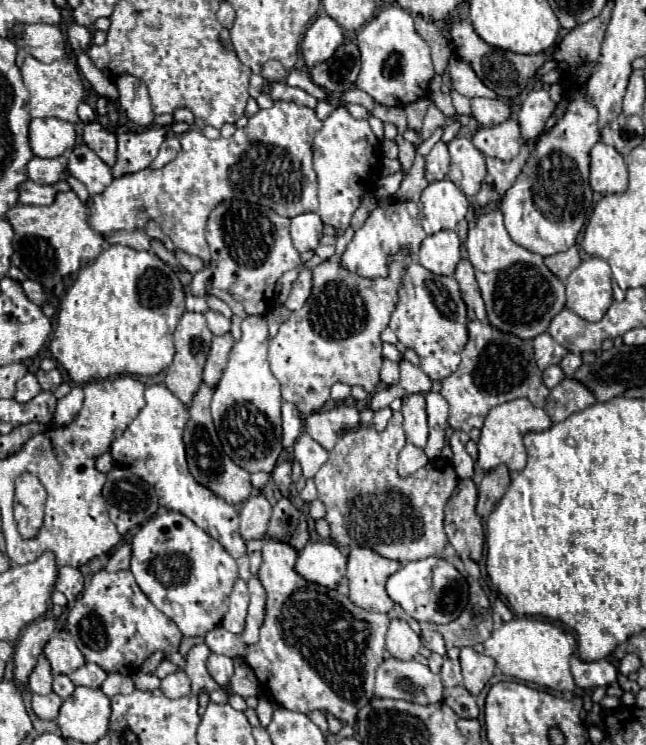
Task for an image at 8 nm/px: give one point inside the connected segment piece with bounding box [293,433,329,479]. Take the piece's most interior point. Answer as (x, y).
(309, 453)

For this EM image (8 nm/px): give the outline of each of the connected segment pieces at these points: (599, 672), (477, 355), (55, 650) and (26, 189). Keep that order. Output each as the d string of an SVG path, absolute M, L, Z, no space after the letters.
M577 655L571 657L571 673L579 689L593 689L599 685L611 685L617 681L617 669L609 659L599 661L581 661Z
M469 311L469 343L461 353L461 363L455 373L441 381L443 399L449 403L449 425L469 433L473 427L481 429L489 409L525 397L535 407L543 407L549 389L543 387L541 371L533 359L533 345L509 333L495 333L491 325L481 323Z
M67 631L55 633L47 641L43 653L51 663L53 675L59 675L59 673L69 675L69 673L73 673L75 669L79 669L85 663L85 657L81 655L81 651L77 649L75 641L71 639L71 635Z
M25 181L19 187L19 201L25 205L51 205L55 201L55 187L51 185L37 185L33 181Z

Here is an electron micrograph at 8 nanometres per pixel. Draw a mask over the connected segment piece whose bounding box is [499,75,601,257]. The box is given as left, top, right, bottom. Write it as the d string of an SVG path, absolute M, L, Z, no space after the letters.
M563 75L561 81L567 107L555 127L541 137L525 167L517 175L513 187L501 199L505 227L515 243L543 257L555 255L575 245L581 227L585 225L585 205L591 205L593 191L589 187L589 151L601 141L597 125L597 107L587 95L587 83Z

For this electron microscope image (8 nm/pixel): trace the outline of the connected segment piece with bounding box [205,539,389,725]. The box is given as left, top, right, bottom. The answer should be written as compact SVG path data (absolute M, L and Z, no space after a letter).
M265 539L259 579L267 591L267 613L257 645L243 645L237 635L225 631L223 627L217 627L211 633L207 633L205 643L213 653L221 653L227 657L235 655L243 657L255 671L261 685L269 683L269 693L281 707L301 713L313 709L329 711L345 725L353 725L359 709L367 705L367 701L371 701L373 697L373 675L377 665L383 661L389 617L365 611L351 603L349 597L339 595L333 589L321 587L317 583L309 583L295 571L295 561L297 561L295 549L279 541Z

